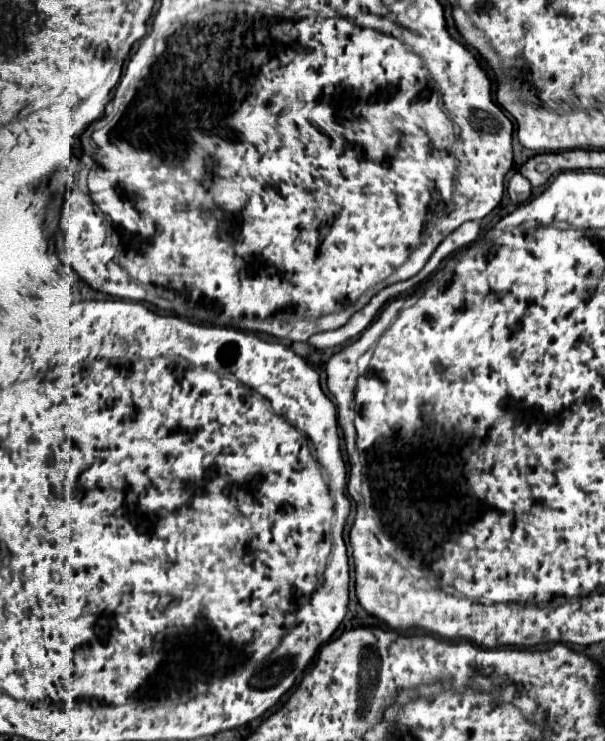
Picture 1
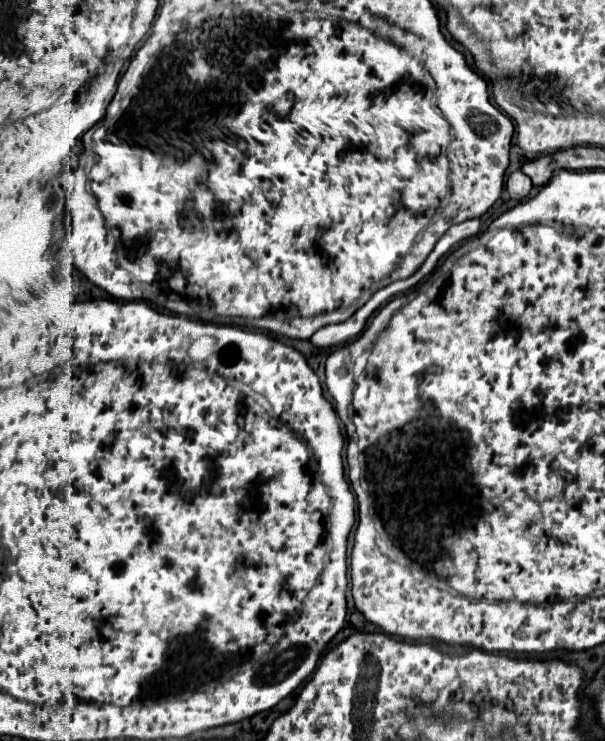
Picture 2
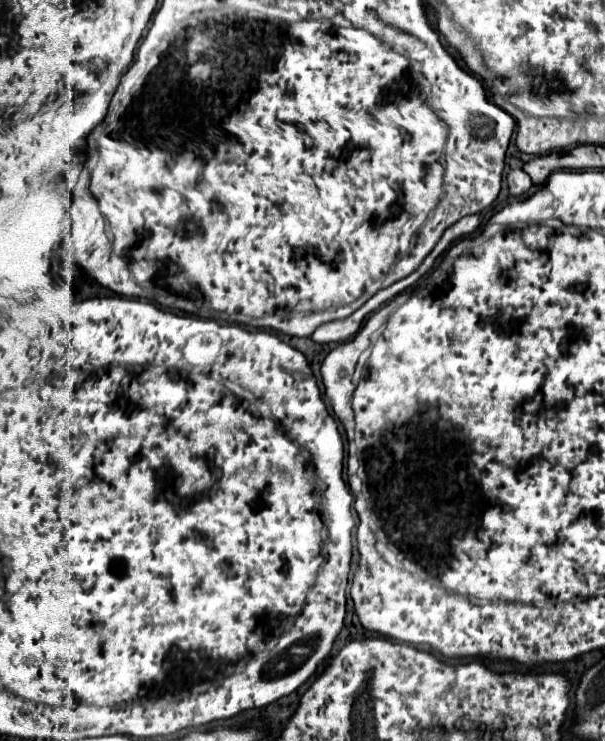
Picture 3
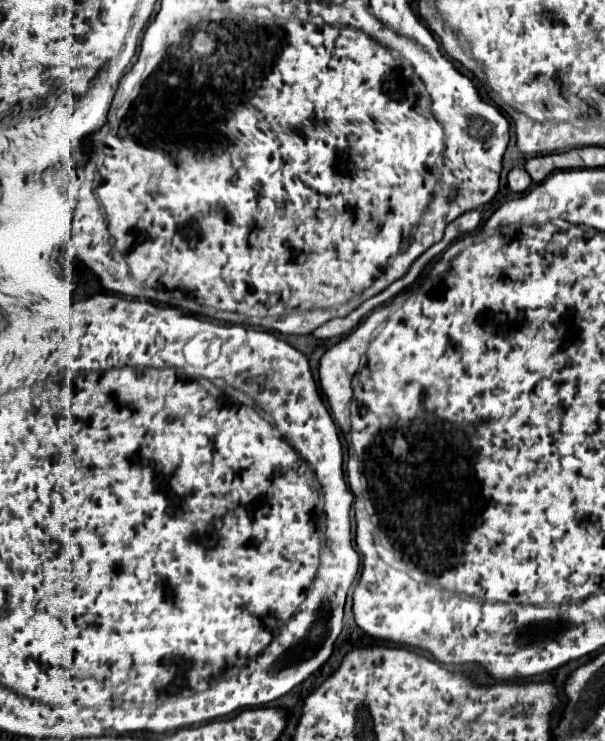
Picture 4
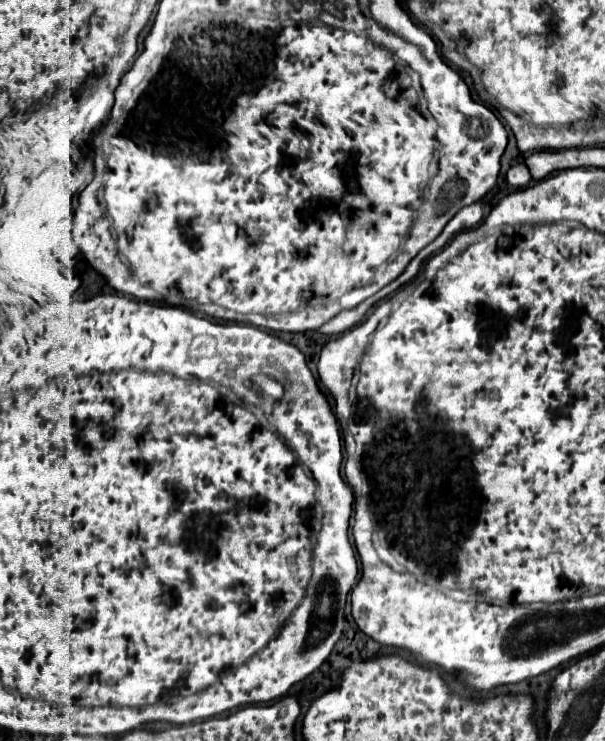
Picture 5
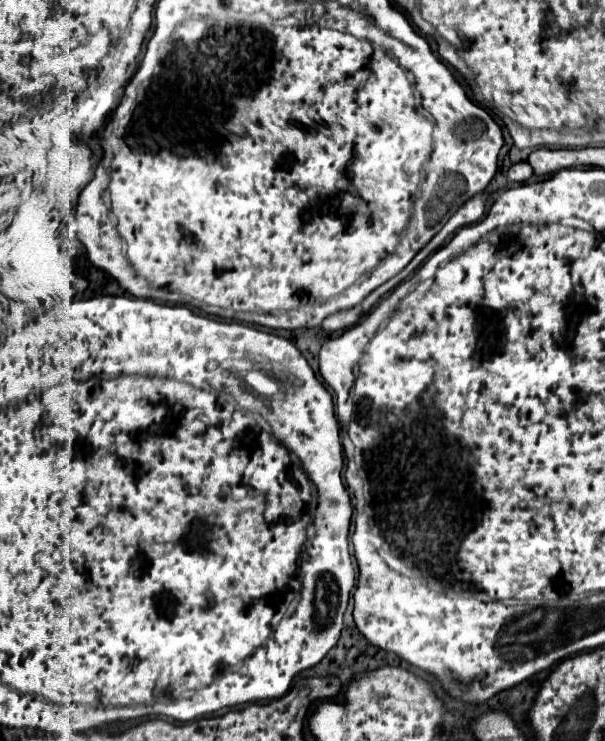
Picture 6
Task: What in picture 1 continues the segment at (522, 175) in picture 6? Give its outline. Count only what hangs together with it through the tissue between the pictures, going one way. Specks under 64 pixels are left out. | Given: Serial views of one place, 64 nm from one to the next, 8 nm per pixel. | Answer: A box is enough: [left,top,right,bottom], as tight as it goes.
[508,172,530,204]

